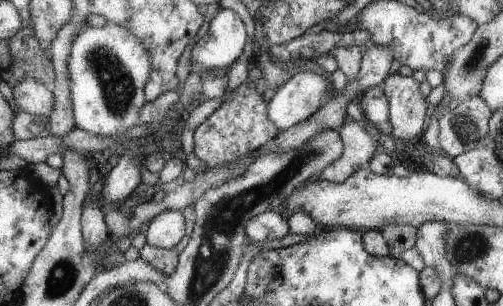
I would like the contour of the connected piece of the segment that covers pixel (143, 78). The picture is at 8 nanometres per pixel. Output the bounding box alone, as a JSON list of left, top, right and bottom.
[68,22,152,136]

